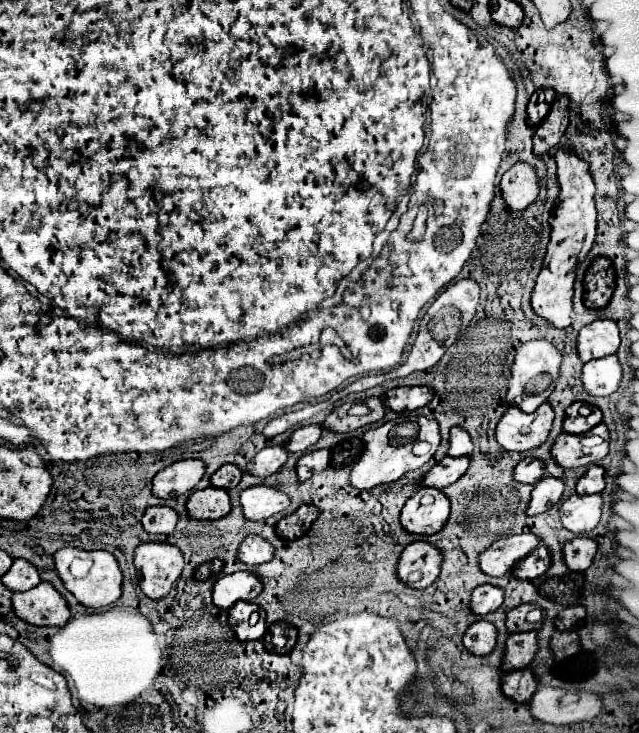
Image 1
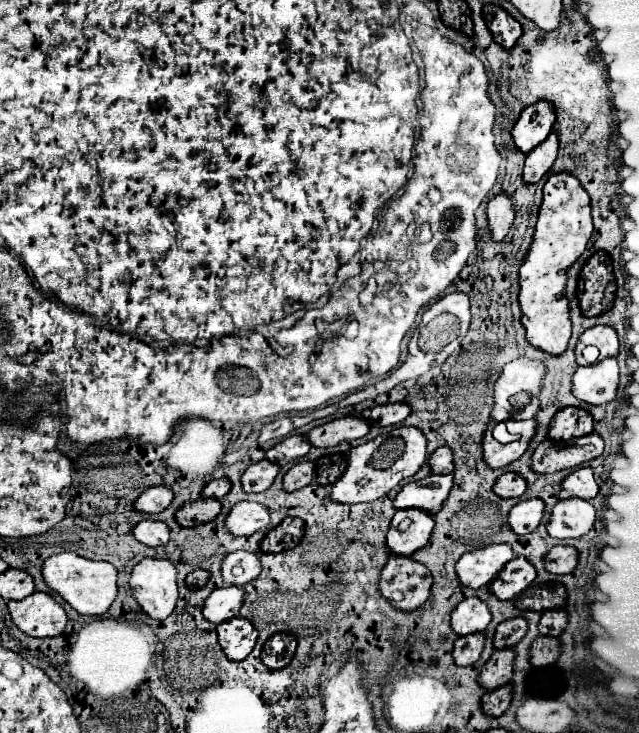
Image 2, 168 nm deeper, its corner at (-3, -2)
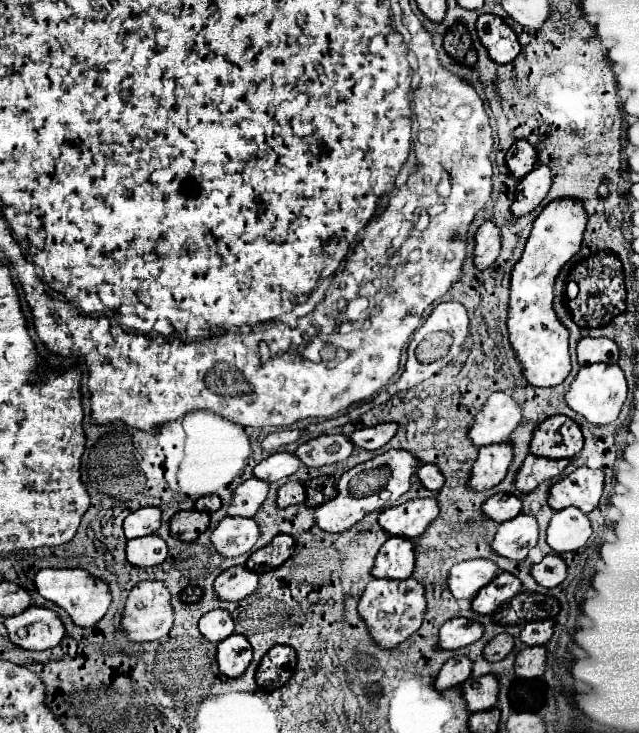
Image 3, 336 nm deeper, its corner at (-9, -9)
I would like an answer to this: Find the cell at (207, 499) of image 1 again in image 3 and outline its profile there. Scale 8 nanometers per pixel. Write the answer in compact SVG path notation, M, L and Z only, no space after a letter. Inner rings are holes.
M179 511L171 519L171 535L179 541L195 541L209 527L209 513Z

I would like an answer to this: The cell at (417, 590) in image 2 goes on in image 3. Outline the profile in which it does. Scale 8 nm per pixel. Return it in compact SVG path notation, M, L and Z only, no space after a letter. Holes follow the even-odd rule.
M409 577L409 579L373 579L359 601L359 613L369 627L371 637L385 649L391 649L405 641L411 633L415 633L425 617L427 601L425 601L425 587Z

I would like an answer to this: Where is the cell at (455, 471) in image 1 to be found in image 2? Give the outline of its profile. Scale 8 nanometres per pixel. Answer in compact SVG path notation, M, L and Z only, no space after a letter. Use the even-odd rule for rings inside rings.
M431 474L423 480L409 482L401 488L397 498L393 500L395 510L409 510L409 508L419 508L425 510L427 514L437 514L439 508L443 506L449 490L453 486L453 476L451 474Z

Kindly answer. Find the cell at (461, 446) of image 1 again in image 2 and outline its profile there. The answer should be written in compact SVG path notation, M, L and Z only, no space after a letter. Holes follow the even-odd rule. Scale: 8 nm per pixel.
M445 446L437 448L427 460L431 474L451 474L453 472L453 452Z

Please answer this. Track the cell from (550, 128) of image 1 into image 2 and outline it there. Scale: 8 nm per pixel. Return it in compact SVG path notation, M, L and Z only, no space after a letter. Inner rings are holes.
M549 134L545 142L541 142L537 148L533 148L523 166L523 182L527 184L537 184L553 166L559 150L559 140L555 134Z

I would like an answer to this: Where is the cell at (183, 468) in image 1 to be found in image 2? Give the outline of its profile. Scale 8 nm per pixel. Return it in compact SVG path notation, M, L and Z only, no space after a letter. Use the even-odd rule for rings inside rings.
M153 486L135 500L133 510L141 514L157 514L163 512L171 500L173 500L173 492L167 486Z

